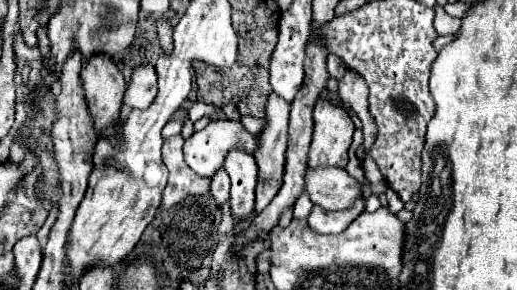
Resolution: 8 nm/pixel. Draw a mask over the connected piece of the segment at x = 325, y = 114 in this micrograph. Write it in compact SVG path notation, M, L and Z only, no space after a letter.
M320 99L314 107L314 135L308 153L308 167L340 167L348 163L354 123L350 115Z

